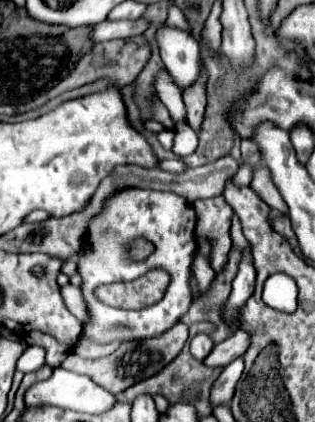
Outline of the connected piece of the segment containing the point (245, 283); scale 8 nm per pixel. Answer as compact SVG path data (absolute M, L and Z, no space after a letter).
M250 245L242 251L242 259L238 265L238 275L232 283L232 293L230 299L224 307L224 319L230 323L232 317L238 317L238 309L246 303L246 299L252 295L254 291L254 281L256 281L256 269L252 263L252 249Z

